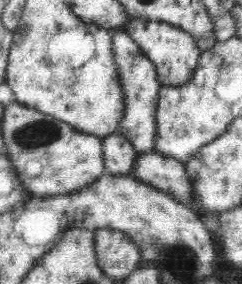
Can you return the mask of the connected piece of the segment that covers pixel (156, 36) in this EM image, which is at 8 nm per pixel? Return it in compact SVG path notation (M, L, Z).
M143 18L130 20L122 30L131 36L142 52L155 63L161 86L179 86L191 80L202 50L186 30L167 22L151 22Z

